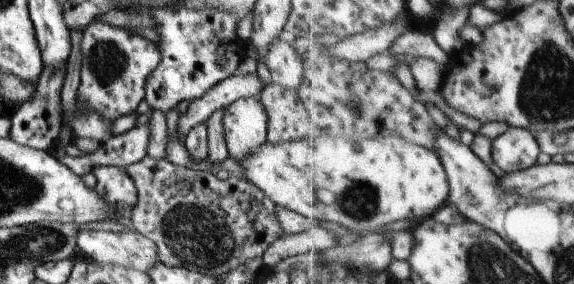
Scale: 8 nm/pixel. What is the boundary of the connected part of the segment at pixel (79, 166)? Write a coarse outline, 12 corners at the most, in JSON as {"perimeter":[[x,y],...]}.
{"perimeter":[[150,124],[112,135],[80,157],[49,152],[76,176],[127,167],[147,155]]}

